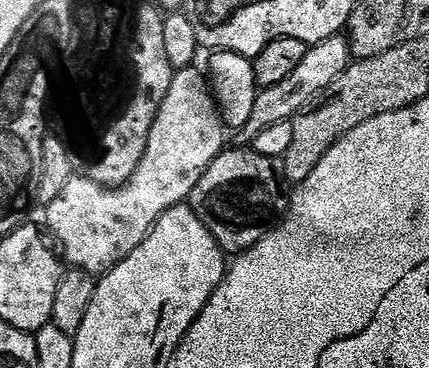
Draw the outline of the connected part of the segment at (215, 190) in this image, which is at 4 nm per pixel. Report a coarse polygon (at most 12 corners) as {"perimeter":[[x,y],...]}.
{"perimeter":[[230,146],[188,203],[223,253],[290,208],[281,159]]}

